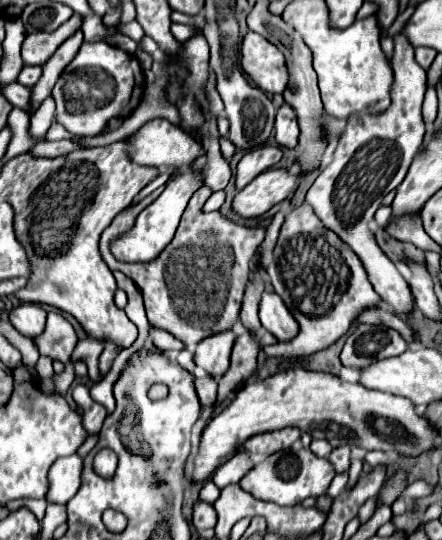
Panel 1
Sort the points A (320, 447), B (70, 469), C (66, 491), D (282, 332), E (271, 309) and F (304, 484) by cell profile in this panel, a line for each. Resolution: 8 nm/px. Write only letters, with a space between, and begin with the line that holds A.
A
B C
D E
F

